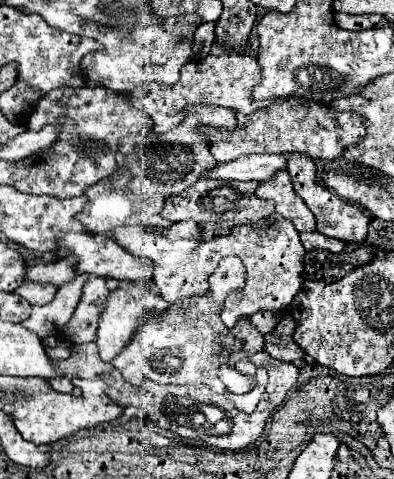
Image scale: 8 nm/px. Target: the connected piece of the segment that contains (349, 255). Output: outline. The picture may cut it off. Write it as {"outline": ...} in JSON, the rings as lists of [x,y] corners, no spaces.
{"outline":[[[363,246],[353,252],[339,252],[339,254],[331,254],[325,250],[307,250],[303,256],[305,262],[303,276],[321,278],[327,282],[341,280],[353,268],[367,264],[367,260],[371,260],[371,252],[373,248],[369,246]]]}

